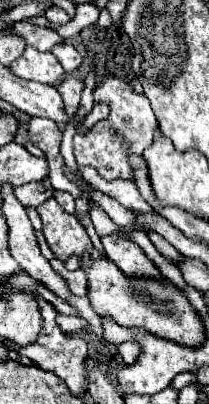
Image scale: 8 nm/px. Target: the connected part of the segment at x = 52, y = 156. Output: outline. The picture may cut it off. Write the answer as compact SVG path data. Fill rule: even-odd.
M31 117L29 121L29 141L39 147L45 153L45 159L49 161L49 181L55 191L67 191L75 199L79 199L79 193L75 193L75 185L63 177L63 157L59 153L61 147L61 131L53 121L47 121L43 117Z

